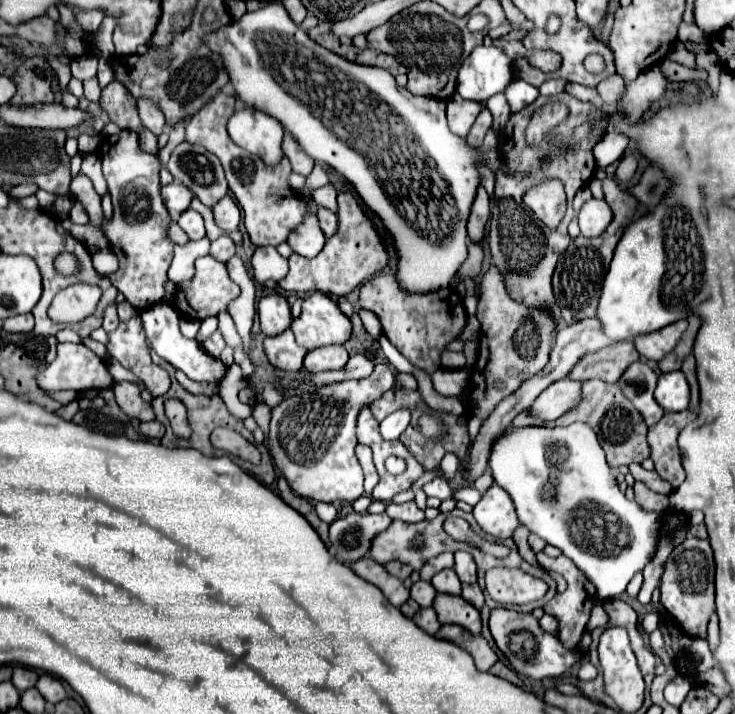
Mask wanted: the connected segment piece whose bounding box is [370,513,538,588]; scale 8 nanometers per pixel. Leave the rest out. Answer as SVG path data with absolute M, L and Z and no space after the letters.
M439 513L434 520L422 520L422 522L416 522L416 524L408 524L408 522L400 522L400 520L394 520L384 532L376 534L374 540L372 540L372 546L370 546L370 558L380 562L380 564L388 564L392 560L398 560L402 564L408 564L412 566L412 570L420 570L430 558L442 554L442 552L454 552L454 550L464 550L468 554L472 554L472 558L476 560L478 564L478 584L484 588L484 572L494 568L494 566L506 566L506 568L520 568L520 570L538 570L538 566L532 566L528 564L520 554L518 554L518 548L514 544L512 538L504 540L504 544L510 548L510 556L504 558L504 560L498 560L486 552L482 552L480 548L474 548L470 544L464 544L464 542L456 542L452 540L444 530L442 530L442 522L451 516L451 513Z

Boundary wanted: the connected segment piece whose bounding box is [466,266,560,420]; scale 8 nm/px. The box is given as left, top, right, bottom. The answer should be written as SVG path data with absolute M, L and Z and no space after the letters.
M490 266L490 270L484 274L480 290L482 294L476 318L482 324L482 344L478 346L480 358L476 370L472 372L466 396L470 402L470 412L486 420L502 398L516 392L526 378L534 376L548 364L552 340L558 332L560 322L554 318L552 310L532 308L512 300L506 292L504 278L496 266Z

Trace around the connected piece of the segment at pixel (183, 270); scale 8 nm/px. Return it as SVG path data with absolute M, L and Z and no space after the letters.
M202 238L202 240L196 240L196 242L190 240L184 246L176 244L174 246L174 260L172 260L172 266L168 270L168 278L174 284L180 284L180 282L184 282L184 278L190 278L192 272L194 272L192 262L198 256L208 254L208 250L210 250L210 240L208 238Z

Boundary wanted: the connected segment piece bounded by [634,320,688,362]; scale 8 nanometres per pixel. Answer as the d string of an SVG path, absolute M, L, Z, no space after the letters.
M678 320L674 324L664 326L662 330L656 330L656 332L650 332L650 334L640 334L640 336L634 338L636 350L640 352L640 356L658 362L668 352L674 350L674 346L678 344L686 326L688 326L686 320Z

